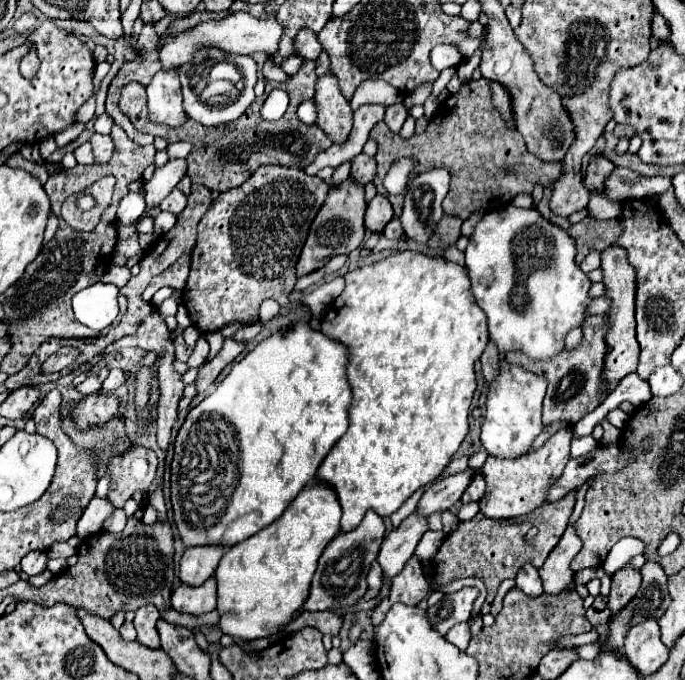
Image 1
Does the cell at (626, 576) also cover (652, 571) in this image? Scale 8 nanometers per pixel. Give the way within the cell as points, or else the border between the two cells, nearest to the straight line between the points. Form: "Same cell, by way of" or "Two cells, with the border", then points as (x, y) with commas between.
Two cells, with the border (612, 613), (618, 613), (621, 609), (623, 609), (623, 607), (626, 607), (629, 604), (629, 601), (639, 592), (642, 583), (642, 575), (640, 570)

